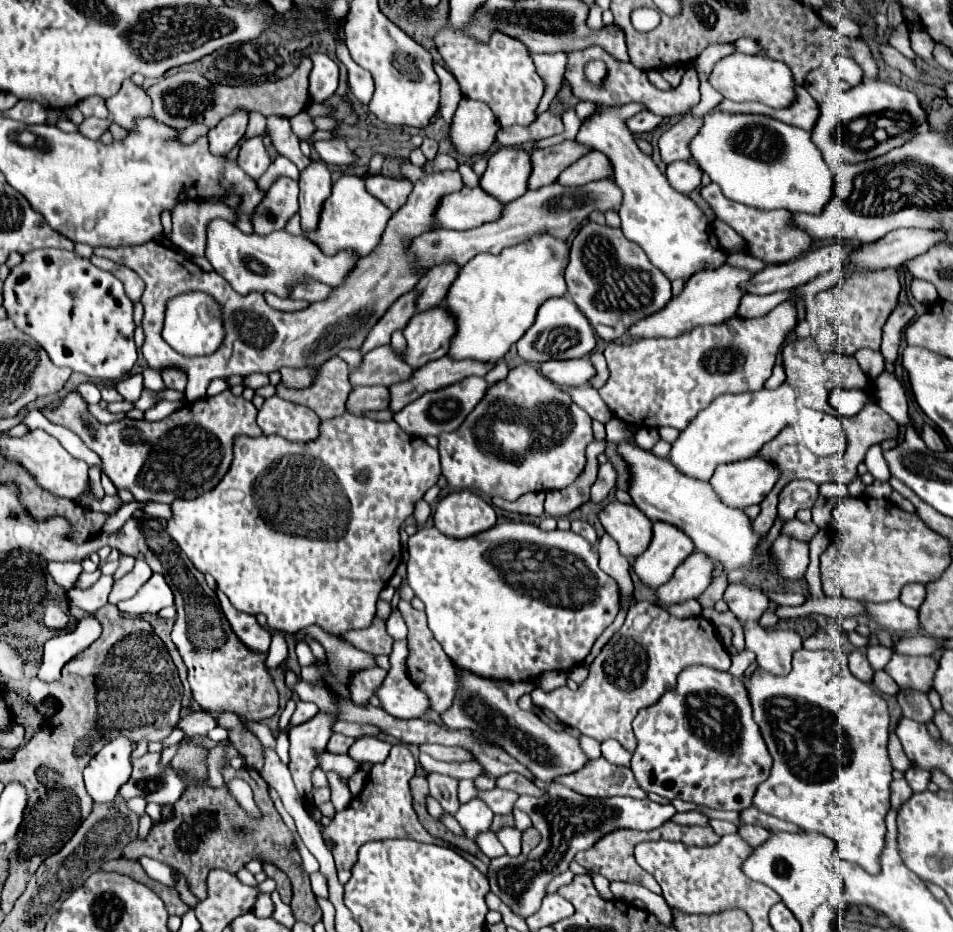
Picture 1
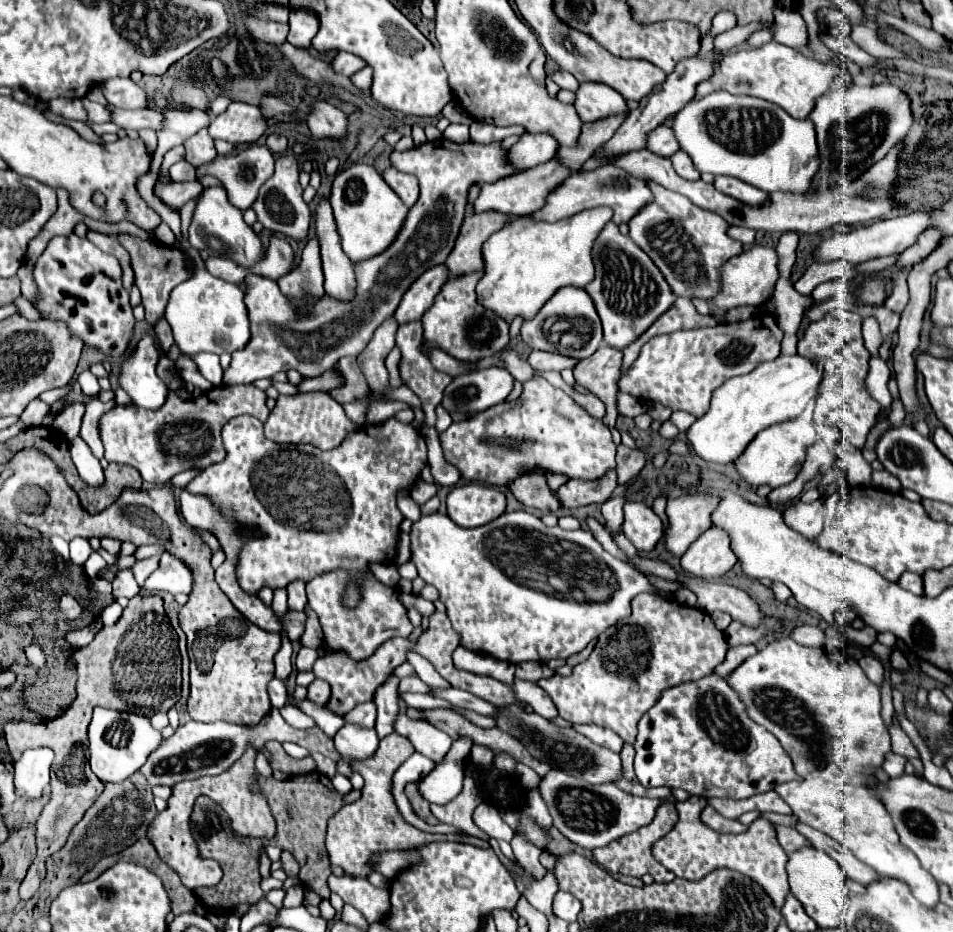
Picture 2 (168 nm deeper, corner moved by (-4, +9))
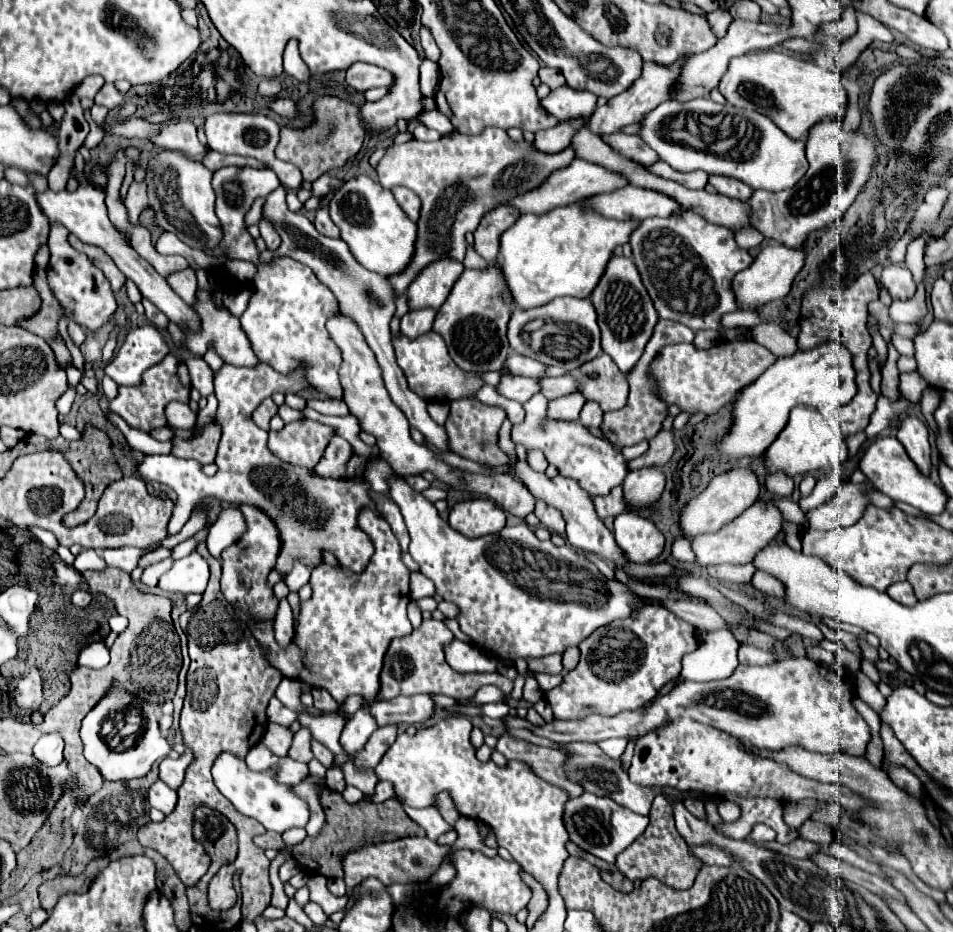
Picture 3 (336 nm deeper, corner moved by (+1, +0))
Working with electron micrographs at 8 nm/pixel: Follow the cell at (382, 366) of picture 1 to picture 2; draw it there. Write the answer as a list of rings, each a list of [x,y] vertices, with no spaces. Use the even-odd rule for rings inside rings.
[[[412,321],[412,323],[404,323],[398,327],[396,331],[396,347],[400,349],[400,361],[398,361],[398,371],[400,371],[400,377],[404,381],[406,387],[410,387],[420,403],[422,403],[422,411],[424,411],[424,421],[422,421],[422,427],[434,427],[436,423],[436,415],[434,415],[434,409],[438,407],[440,399],[442,399],[442,391],[444,387],[452,381],[450,375],[442,373],[442,371],[436,371],[432,367],[432,363],[428,361],[426,355],[422,355],[420,351],[420,343],[422,343],[422,323],[420,321]]]

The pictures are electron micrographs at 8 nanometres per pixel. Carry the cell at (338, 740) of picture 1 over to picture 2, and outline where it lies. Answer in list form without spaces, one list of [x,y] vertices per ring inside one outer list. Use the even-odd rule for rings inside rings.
[[[370,701],[370,703],[360,703],[352,711],[348,711],[344,715],[344,721],[346,723],[358,723],[360,727],[374,727],[374,715],[376,715],[376,707]]]

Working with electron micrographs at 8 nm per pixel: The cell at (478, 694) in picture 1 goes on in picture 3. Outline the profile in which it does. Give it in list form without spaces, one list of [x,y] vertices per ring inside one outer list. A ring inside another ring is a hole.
[[[573,742],[567,744],[567,750],[571,750],[573,754],[569,754],[569,762],[567,762],[567,774],[573,782],[579,782],[587,792],[597,794],[597,796],[607,796],[613,798],[617,804],[631,808],[637,814],[647,816],[653,804],[653,798],[657,796],[655,788],[645,788],[639,784],[633,784],[629,780],[627,768],[623,768],[621,760],[613,760],[609,758],[601,748],[597,748],[597,744],[589,744],[589,742]]]

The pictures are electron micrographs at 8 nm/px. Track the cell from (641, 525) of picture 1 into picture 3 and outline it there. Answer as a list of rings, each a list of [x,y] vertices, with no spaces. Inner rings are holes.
[[[625,512],[615,518],[615,542],[629,562],[649,564],[663,554],[665,538],[657,526],[637,512]]]

